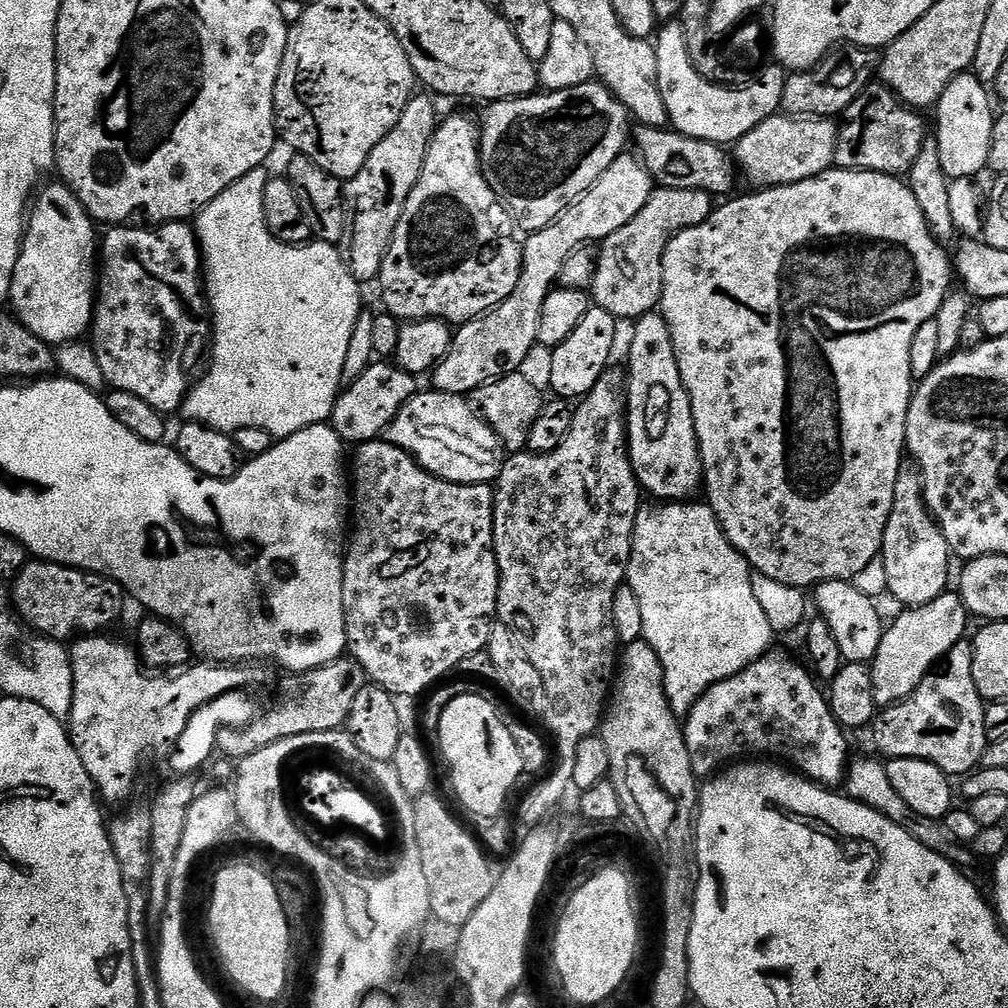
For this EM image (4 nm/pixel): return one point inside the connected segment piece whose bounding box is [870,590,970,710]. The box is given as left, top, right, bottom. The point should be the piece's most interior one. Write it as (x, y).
(919, 639)

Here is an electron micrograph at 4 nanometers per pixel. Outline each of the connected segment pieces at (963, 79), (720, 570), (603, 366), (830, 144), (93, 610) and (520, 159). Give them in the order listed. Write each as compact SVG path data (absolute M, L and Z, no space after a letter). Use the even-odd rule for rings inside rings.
M971 71L961 72L946 86L940 101L936 103L934 115L936 115L936 128L934 124L934 139L938 146L938 152L942 158L942 170L948 175L949 181L970 179L979 177L980 171L988 168L990 158L990 134L994 130L996 116L992 112L993 97L988 97L989 89Z
M664 502L656 506L660 508L652 508L649 512L644 510L637 515L634 534L632 535L632 553L630 554L628 575L626 577L626 587L634 590L635 596L638 597L638 607L642 609L642 630L644 631L642 638L647 644L654 646L654 654L658 654L658 662L662 662L664 693L670 702L673 712L681 718L687 717L688 711L694 706L694 702L698 702L698 698L703 692L710 690L710 686L714 686L734 674L744 672L755 660L761 660L762 657L768 655L773 647L772 638L774 638L774 631L770 622L767 621L766 613L762 610L761 603L754 598L754 589L751 586L753 571L748 566L748 560L726 538L726 534L721 530L714 510L707 502L696 503Z
M593 306L586 310L586 318L578 322L574 334L566 338L557 348L551 349L552 361L548 364L548 380L557 397L569 402L579 401L590 390L594 390L594 382L602 378L602 374L613 363L612 351L616 348L616 327L618 321L605 308Z
M777 114L766 118L766 122L754 126L750 134L736 141L734 159L743 179L745 176L753 189L763 190L813 180L835 165L837 146L838 124L835 119Z
M33 559L14 577L13 584L16 585L11 585L10 600L16 615L31 631L47 636L49 640L68 642L85 634L108 630L111 624L119 622L120 615L124 612L126 593L124 587L116 580L111 580L108 576L99 576L96 572L81 572L79 568L52 564L49 560Z
M589 82L582 86L574 86L566 90L558 90L557 92L545 91L544 96L541 94L533 94L530 96L521 96L519 100L493 100L487 105L488 108L484 112L484 117L479 117L480 125L480 165L484 171L486 182L490 182L490 186L495 190L496 197L500 199L500 203L510 213L511 219L514 221L515 227L521 228L524 234L531 234L542 230L546 226L550 226L554 221L565 212L576 200L581 200L587 192L595 186L598 178L602 178L602 174L606 174L609 168L619 156L625 155L627 144L630 144L630 128L628 132L628 124L630 125L630 117L618 101L616 96L610 91L605 84L599 82Z

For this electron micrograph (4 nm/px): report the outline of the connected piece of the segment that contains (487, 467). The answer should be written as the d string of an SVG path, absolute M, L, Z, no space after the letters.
M435 390L427 391L417 391L416 396L410 398L410 402L402 406L402 410L398 410L386 433L388 443L406 450L427 472L449 480L452 484L492 484L500 475L500 467L506 459L498 434L465 397Z

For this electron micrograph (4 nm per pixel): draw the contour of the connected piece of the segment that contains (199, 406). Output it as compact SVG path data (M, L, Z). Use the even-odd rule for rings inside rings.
M267 167L250 170L250 174L246 174L238 182L234 182L226 190L222 190L222 194L218 194L218 198L214 198L214 202L207 204L200 211L200 215L195 217L194 231L196 239L200 241L202 279L206 285L208 306L212 313L212 342L210 359L207 361L202 375L193 383L184 400L182 416L185 421L193 424L205 424L219 432L235 434L238 430L246 430L246 426L254 426L258 430L266 430L274 438L283 438L298 434L315 424L328 424L331 421L336 397L342 391L346 349L350 347L350 334L354 334L356 320L362 315L362 308L360 308L362 284L350 274L350 270L346 270L340 257L339 247L319 242L309 242L299 246L283 244L282 241L274 238L274 234L270 234L262 210L262 194L266 190L266 182L270 179L268 171Z

